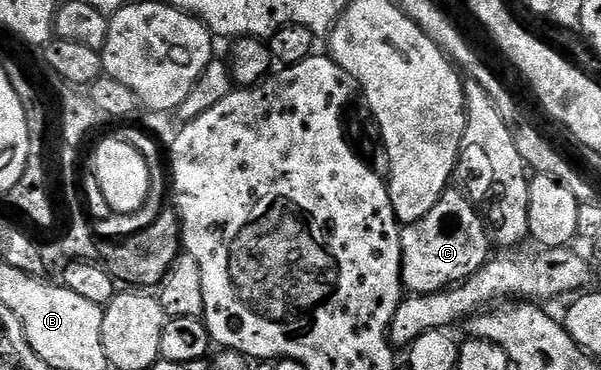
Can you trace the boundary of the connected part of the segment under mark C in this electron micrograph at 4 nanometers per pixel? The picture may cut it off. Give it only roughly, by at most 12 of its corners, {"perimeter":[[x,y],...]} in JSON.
{"perimeter":[[450,188],[401,226],[410,295],[466,282],[490,261],[485,219]]}

